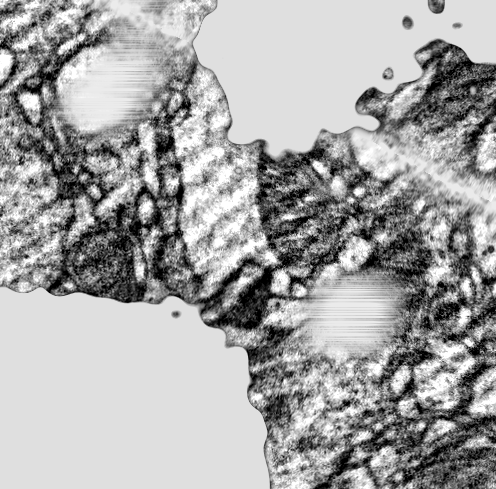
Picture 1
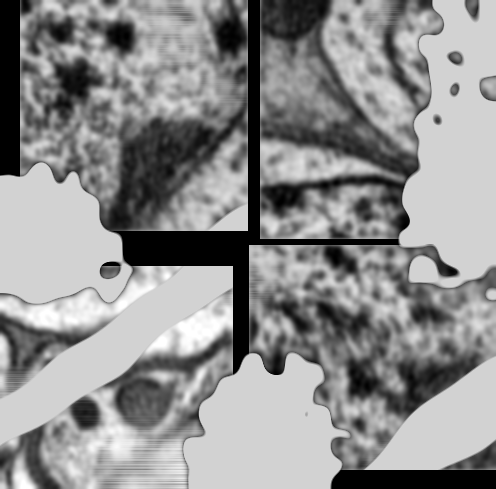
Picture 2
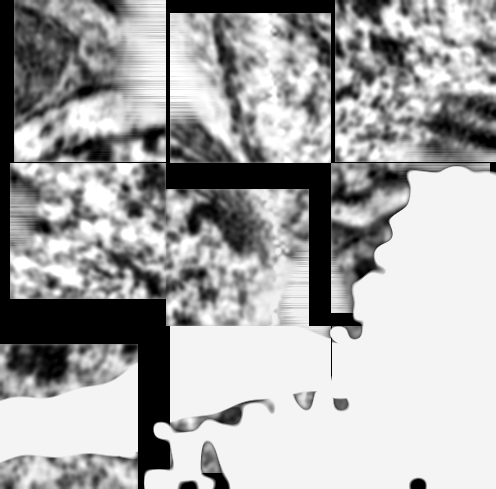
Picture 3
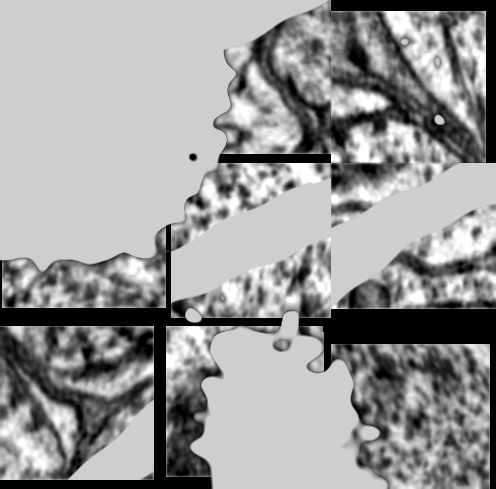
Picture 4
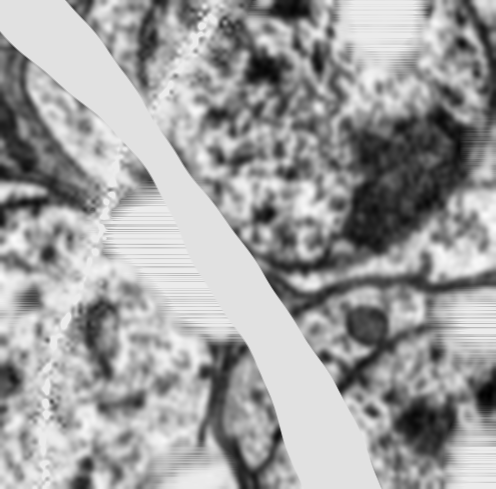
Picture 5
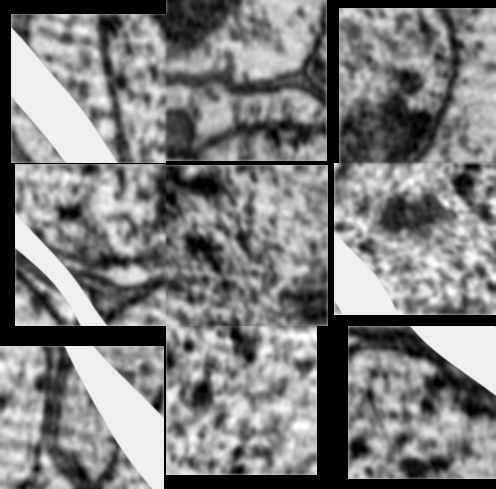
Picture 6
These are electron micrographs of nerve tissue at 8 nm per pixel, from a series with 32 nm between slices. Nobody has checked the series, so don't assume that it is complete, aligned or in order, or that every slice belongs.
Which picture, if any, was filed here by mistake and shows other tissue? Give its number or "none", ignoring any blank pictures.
1

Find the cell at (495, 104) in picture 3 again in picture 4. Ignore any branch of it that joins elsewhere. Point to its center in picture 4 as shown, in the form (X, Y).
(456, 372)

